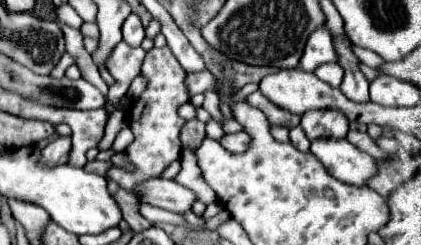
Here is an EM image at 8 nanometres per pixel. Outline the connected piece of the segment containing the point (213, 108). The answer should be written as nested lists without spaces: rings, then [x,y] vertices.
[[[205,91],[205,101],[203,101],[203,109],[211,113],[211,117],[215,117],[219,123],[223,121],[223,115],[219,111],[219,95],[213,93],[213,91]]]

